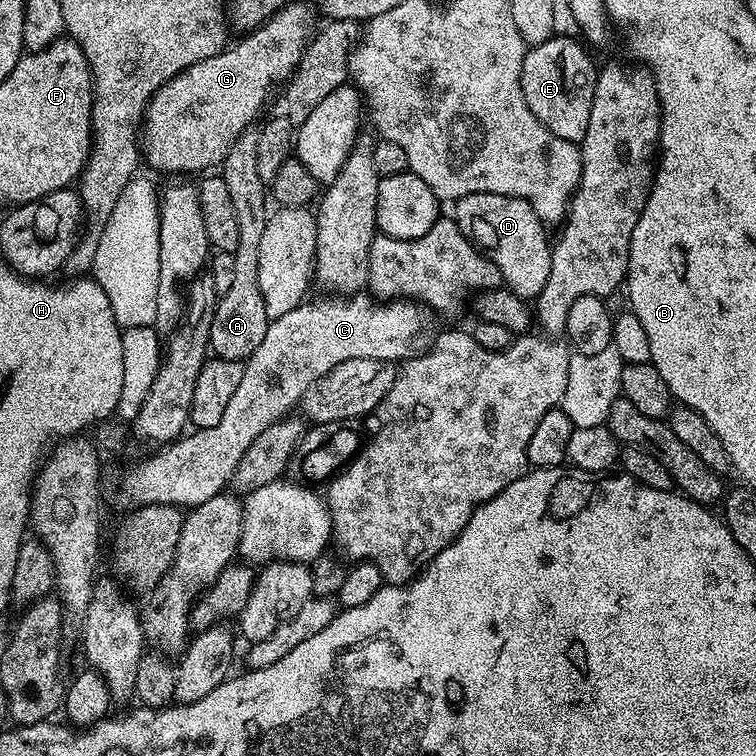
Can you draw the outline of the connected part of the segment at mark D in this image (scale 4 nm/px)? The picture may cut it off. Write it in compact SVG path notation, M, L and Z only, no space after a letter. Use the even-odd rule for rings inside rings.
M471 192L455 201L454 208L456 225L498 266L507 289L521 298L539 296L546 278L550 278L552 244L544 233L546 225L534 214L530 202L506 194Z

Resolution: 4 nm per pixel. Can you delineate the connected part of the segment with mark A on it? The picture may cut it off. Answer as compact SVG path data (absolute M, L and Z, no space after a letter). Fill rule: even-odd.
M249 130L236 138L230 146L222 165L226 190L234 201L234 214L238 214L238 250L234 254L234 279L230 290L219 293L216 309L208 331L208 346L213 357L222 360L247 360L258 342L266 338L270 317L262 302L262 290L258 286L258 242L262 242L262 230L266 230L269 213L264 212L266 182L258 178L259 131Z

